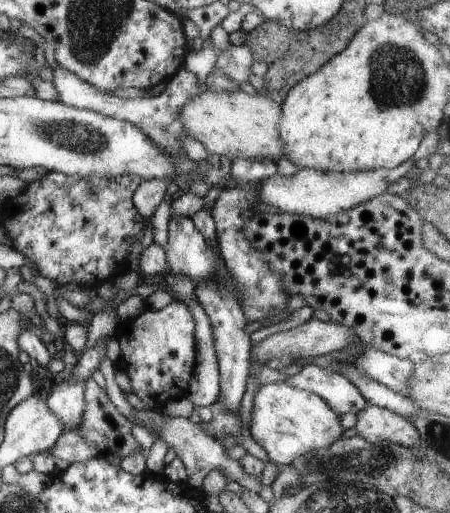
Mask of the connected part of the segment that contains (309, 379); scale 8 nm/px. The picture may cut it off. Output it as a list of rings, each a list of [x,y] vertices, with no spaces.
[[[307,364],[298,374],[289,376],[289,378],[283,382],[285,382],[287,386],[305,389],[306,391],[320,396],[325,402],[327,402],[327,404],[329,404],[329,406],[331,406],[331,410],[335,410],[339,415],[347,412],[357,414],[368,405],[362,392],[345,375],[334,370],[329,370],[327,367]]]

